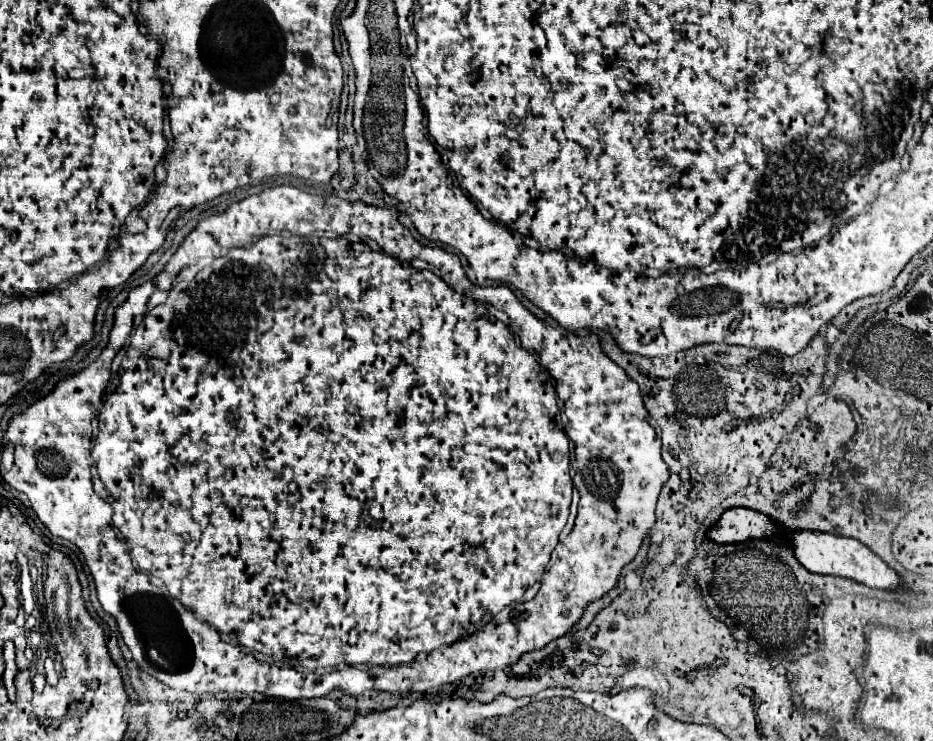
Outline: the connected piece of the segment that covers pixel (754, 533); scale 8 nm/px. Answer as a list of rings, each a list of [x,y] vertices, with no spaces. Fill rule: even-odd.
[[[729,508],[721,514],[719,526],[709,528],[707,538],[719,544],[743,542],[747,538],[773,536],[775,524],[761,512],[749,508]]]

